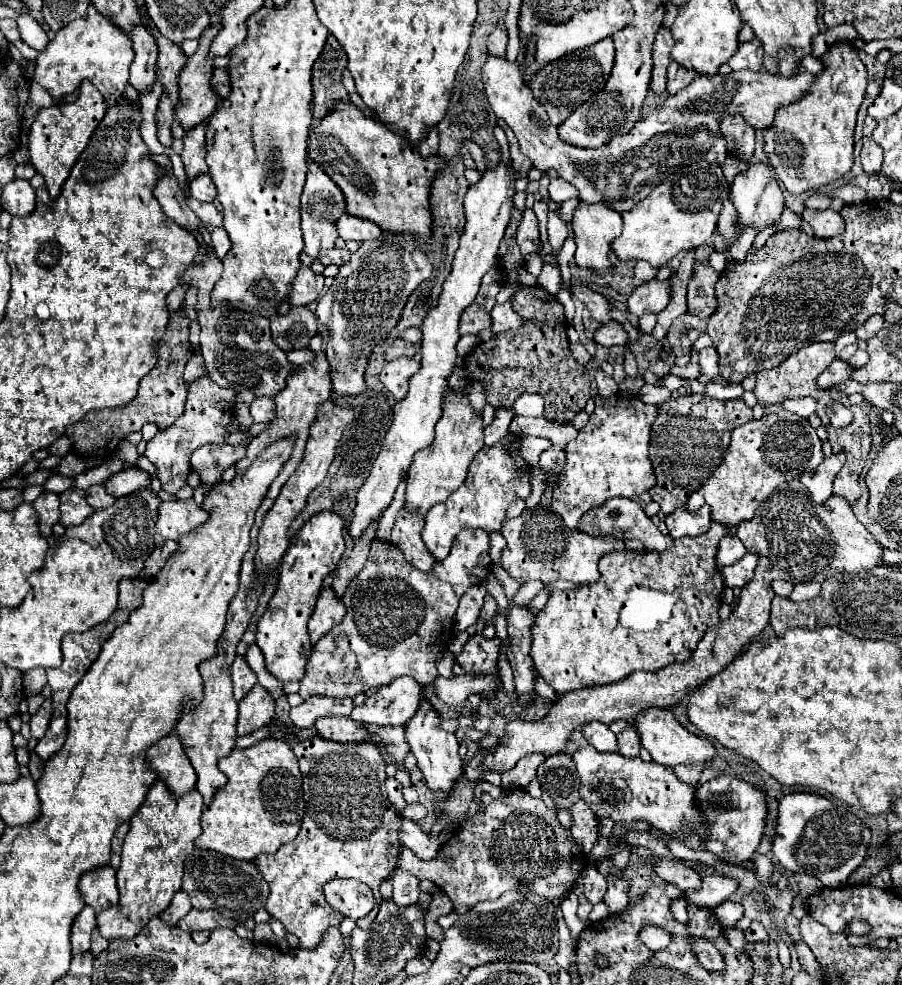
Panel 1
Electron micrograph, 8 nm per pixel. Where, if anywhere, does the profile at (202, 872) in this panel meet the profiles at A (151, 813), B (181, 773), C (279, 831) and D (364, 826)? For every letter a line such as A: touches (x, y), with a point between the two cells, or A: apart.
A: touches (183, 867)
B: apart
C: touches (223, 854)
D: touches (263, 879)

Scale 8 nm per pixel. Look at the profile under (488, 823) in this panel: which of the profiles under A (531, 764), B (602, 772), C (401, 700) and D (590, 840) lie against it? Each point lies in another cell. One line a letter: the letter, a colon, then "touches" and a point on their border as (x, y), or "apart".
A: touches (515, 787)
B: apart
C: apart
D: touches (576, 843)

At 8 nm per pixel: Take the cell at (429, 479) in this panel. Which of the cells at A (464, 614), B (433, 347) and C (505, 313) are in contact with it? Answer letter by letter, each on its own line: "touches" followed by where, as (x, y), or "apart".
A: apart
B: touches (434, 434)
C: apart

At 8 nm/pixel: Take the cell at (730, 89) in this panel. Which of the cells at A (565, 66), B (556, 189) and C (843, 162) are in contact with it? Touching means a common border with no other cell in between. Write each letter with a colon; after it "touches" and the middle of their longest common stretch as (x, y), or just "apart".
A: touches (541, 105)
B: touches (565, 180)
C: touches (789, 103)

